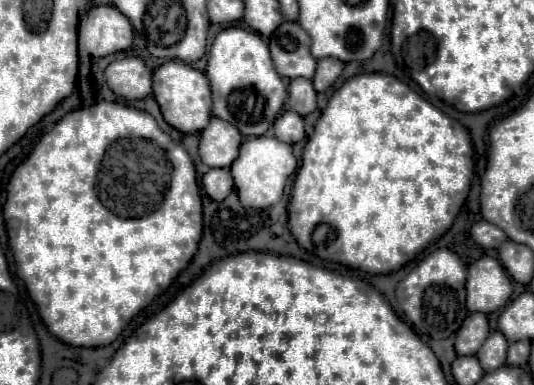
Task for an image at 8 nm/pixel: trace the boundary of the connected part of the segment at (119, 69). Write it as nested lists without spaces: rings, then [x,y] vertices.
[[[137,56],[121,58],[105,68],[109,88],[117,96],[137,96],[137,100],[151,94],[151,70]]]

